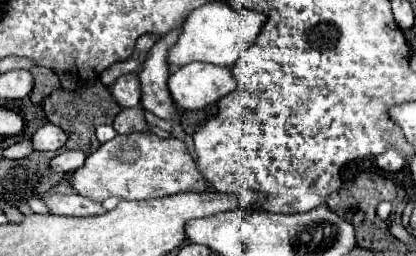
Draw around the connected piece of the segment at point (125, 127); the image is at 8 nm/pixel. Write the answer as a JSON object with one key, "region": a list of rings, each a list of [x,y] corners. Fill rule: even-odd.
{"region":[[[140,106],[136,108],[122,108],[120,114],[114,118],[114,130],[118,134],[130,134],[130,132],[146,132],[148,124],[144,120],[144,110]]]}

